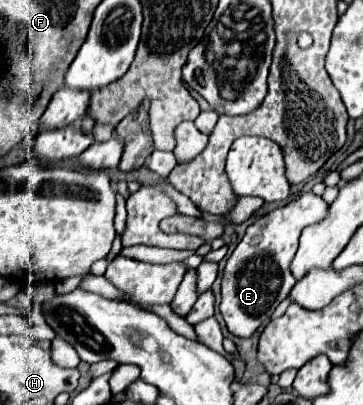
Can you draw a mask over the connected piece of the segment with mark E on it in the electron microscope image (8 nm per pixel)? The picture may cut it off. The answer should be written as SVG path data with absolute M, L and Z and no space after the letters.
M307 192L295 202L257 218L247 228L243 240L237 244L235 252L225 264L221 284L221 314L225 318L227 330L233 336L249 338L261 324L269 322L279 302L289 296L291 288L295 286L295 278L291 276L289 264L297 252L299 234L305 226L323 220L327 212L329 204L321 196Z

